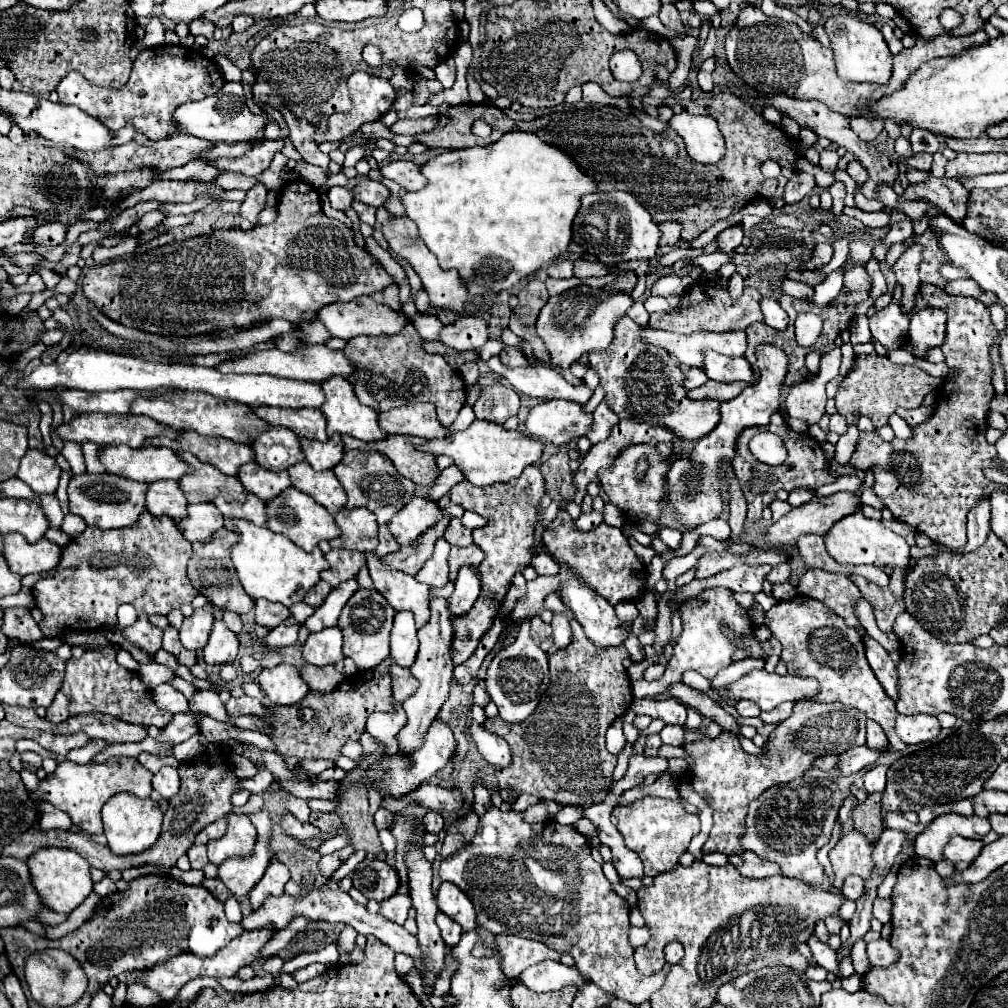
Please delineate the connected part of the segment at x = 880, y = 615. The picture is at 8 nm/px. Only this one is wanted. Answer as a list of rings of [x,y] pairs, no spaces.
[[[849,574],[847,576],[863,594],[863,598],[873,606],[875,612],[875,620],[877,626],[881,628],[881,632],[891,632],[895,618],[905,612],[905,602],[903,598],[893,596],[893,592],[889,588],[881,588],[869,580],[865,580],[863,576],[857,574]]]

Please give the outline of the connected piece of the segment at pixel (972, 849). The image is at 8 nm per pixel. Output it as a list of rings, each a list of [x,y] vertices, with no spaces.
[[[955,836],[955,838],[951,838],[951,842],[945,846],[945,858],[951,860],[951,862],[959,862],[959,860],[963,860],[963,862],[973,862],[973,860],[979,856],[979,852],[981,852],[983,846],[985,846],[985,844],[983,844],[981,840],[967,840],[967,838]]]

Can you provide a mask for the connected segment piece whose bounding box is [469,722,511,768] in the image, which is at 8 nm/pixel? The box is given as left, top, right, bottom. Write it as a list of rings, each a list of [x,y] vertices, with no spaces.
[[[471,722],[469,732],[471,732],[473,740],[477,742],[477,748],[479,748],[481,756],[483,756],[489,764],[501,766],[501,768],[505,768],[505,766],[511,764],[511,748],[509,748],[509,744],[507,744],[503,738],[487,732],[485,728],[481,728],[481,726],[475,724],[475,722]]]

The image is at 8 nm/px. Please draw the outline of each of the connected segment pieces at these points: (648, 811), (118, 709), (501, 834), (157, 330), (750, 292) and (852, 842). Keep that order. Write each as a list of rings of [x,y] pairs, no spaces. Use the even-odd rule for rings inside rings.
[[[641,798],[633,804],[623,806],[621,810],[615,810],[615,816],[619,820],[617,828],[625,840],[625,846],[639,854],[645,866],[645,876],[651,878],[657,874],[673,872],[691,838],[699,834],[699,818],[687,814],[679,802],[665,798]]]
[[[101,646],[97,650],[87,650],[81,658],[67,660],[67,670],[65,670],[61,692],[71,702],[69,704],[71,716],[101,712],[101,714],[109,714],[113,718],[119,718],[131,724],[157,726],[163,730],[171,722],[173,714],[161,712],[153,702],[151,688],[143,684],[143,692],[141,692],[141,684],[143,682],[137,676],[137,672],[131,672],[117,664],[115,646]]]
[[[491,806],[491,810],[487,810],[479,820],[473,842],[443,860],[439,876],[471,896],[469,900],[477,910],[477,924],[481,928],[491,934],[513,934],[519,938],[539,940],[559,954],[571,954],[581,974],[587,974],[599,988],[621,1000],[639,1006],[665,982],[663,972],[653,976],[639,974],[633,960],[635,950],[629,944],[629,904],[613,892],[601,864],[591,858],[591,848],[587,846],[585,836],[575,832],[571,826],[553,826],[551,822],[527,824],[523,822],[521,812],[501,812]]]
[[[287,182],[285,188],[281,190],[281,196],[279,196],[279,202],[277,202],[277,220],[273,224],[267,224],[267,226],[255,226],[253,230],[239,230],[239,228],[231,228],[231,230],[215,230],[211,234],[203,234],[203,236],[195,236],[195,238],[189,238],[189,240],[183,240],[183,242],[171,242],[171,244],[165,244],[165,246],[159,246],[159,248],[149,248],[145,252],[137,252],[133,256],[127,256],[127,258],[121,258],[117,262],[111,262],[111,264],[97,264],[97,266],[91,266],[83,278],[83,292],[85,296],[95,302],[95,306],[105,314],[109,316],[111,320],[119,322],[119,324],[125,324],[125,326],[131,326],[131,328],[137,328],[137,330],[143,330],[143,332],[149,332],[149,334],[159,334],[159,336],[167,336],[167,338],[191,338],[191,336],[203,336],[203,334],[215,334],[215,332],[223,332],[223,330],[229,330],[229,328],[241,328],[241,330],[247,330],[247,328],[253,328],[261,322],[267,322],[267,320],[273,320],[273,318],[283,318],[283,320],[289,320],[293,322],[295,326],[303,324],[303,322],[311,322],[313,318],[303,318],[305,314],[317,314],[323,306],[327,304],[333,304],[333,302],[349,302],[357,296],[365,296],[365,294],[375,294],[375,292],[381,292],[385,290],[387,286],[395,284],[393,276],[389,276],[379,264],[377,260],[355,246],[353,242],[353,232],[341,224],[339,220],[333,220],[333,218],[327,218],[321,210],[321,200],[319,200],[319,192],[313,190],[313,186],[305,188],[303,182]]]
[[[703,280],[699,282],[699,302],[691,300],[693,292],[687,292],[683,300],[679,302],[677,308],[671,312],[657,312],[653,316],[653,328],[661,330],[671,330],[679,334],[691,334],[697,330],[709,330],[709,332],[733,332],[733,330],[745,330],[755,322],[763,322],[763,312],[761,312],[761,294],[755,288],[745,288],[743,296],[739,300],[731,300],[727,290],[715,288],[713,282]],[[703,324],[703,326],[701,326]]]
[[[849,830],[849,834],[845,834],[839,844],[829,852],[829,860],[835,874],[833,886],[841,888],[843,880],[849,874],[859,874],[863,880],[867,880],[873,868],[871,852],[873,846],[865,842],[865,838],[857,830]]]

